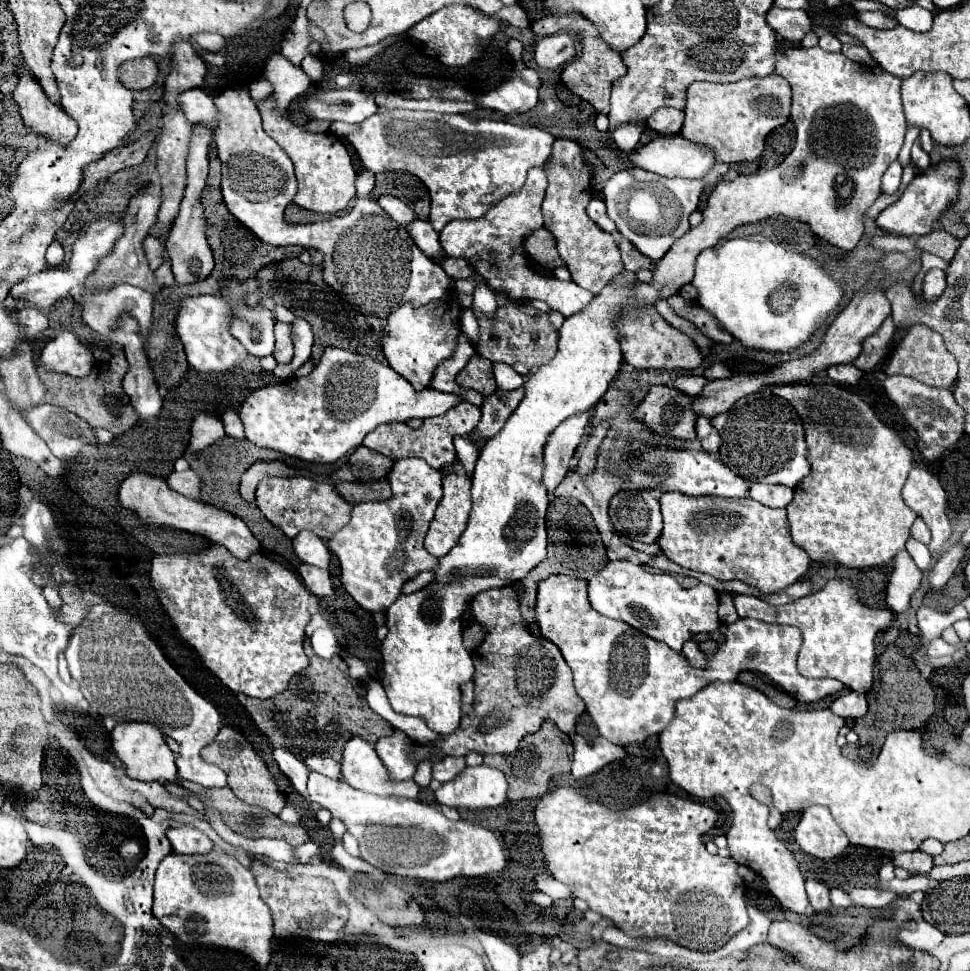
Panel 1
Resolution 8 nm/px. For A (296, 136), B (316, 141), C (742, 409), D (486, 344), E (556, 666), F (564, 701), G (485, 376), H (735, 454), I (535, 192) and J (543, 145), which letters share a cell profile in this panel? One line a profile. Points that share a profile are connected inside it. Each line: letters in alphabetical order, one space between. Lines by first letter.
A B
C H
D
E F
G
I
J

